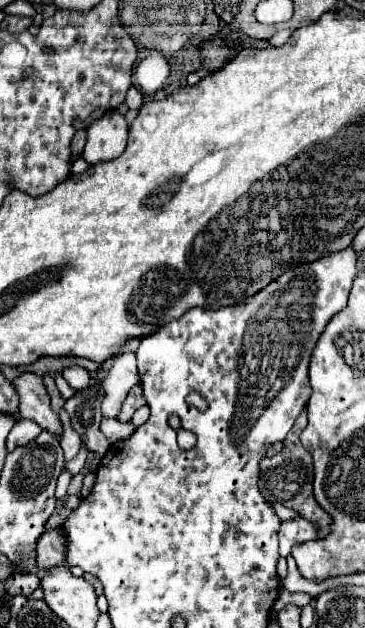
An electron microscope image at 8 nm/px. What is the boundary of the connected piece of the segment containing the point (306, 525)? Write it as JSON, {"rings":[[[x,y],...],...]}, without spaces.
{"rings":[[[298,516],[294,520],[286,520],[280,524],[278,540],[280,540],[280,556],[286,558],[294,544],[318,540],[318,528],[312,522],[308,522],[306,518]]]}

